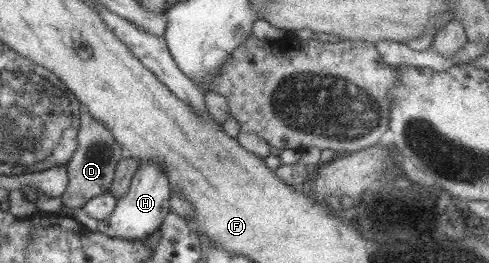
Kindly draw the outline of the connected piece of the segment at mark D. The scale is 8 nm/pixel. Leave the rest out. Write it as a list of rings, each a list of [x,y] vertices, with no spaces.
[[[79,104],[79,125],[76,134],[76,149],[65,164],[68,184],[61,195],[64,212],[72,208],[81,208],[92,197],[104,194],[111,185],[117,162],[123,158],[121,145],[115,141],[111,131],[93,119],[87,109]]]

